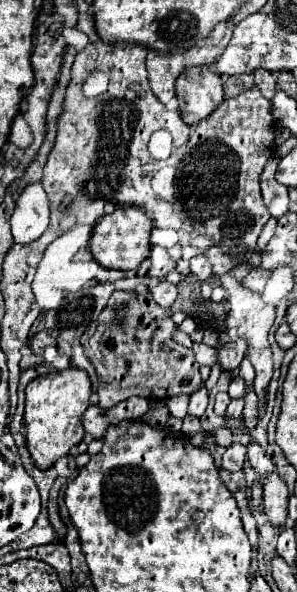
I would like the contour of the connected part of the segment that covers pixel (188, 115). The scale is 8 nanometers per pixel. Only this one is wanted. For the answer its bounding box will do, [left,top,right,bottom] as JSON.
[175,66,223,124]

